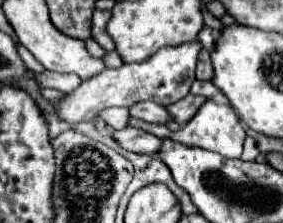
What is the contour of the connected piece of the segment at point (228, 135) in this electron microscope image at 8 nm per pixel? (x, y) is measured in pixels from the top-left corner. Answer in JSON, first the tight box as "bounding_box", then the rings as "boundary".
{"bounding_box":[141,99,245,159],"boundary":[[[211,99],[205,101],[205,105],[197,111],[197,115],[177,133],[169,131],[165,125],[153,125],[153,123],[145,123],[141,125],[143,131],[147,133],[153,133],[157,137],[169,137],[171,141],[177,141],[177,143],[183,143],[183,145],[189,145],[189,147],[199,147],[199,149],[207,149],[207,151],[215,151],[227,159],[239,159],[241,157],[241,151],[243,151],[243,139],[245,139],[245,131],[243,127],[239,125],[239,119],[235,115],[235,111],[227,105],[217,105],[213,103]]]}

